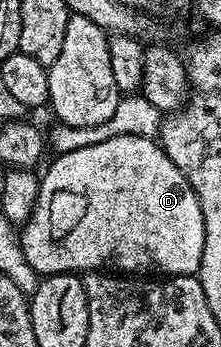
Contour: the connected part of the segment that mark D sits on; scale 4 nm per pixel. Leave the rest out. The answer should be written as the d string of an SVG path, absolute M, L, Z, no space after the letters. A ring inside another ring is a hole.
M120 135L54 160L41 175L38 202L18 236L37 275L82 274L110 266L124 274L199 273L205 250L201 206L189 180L155 139Z

